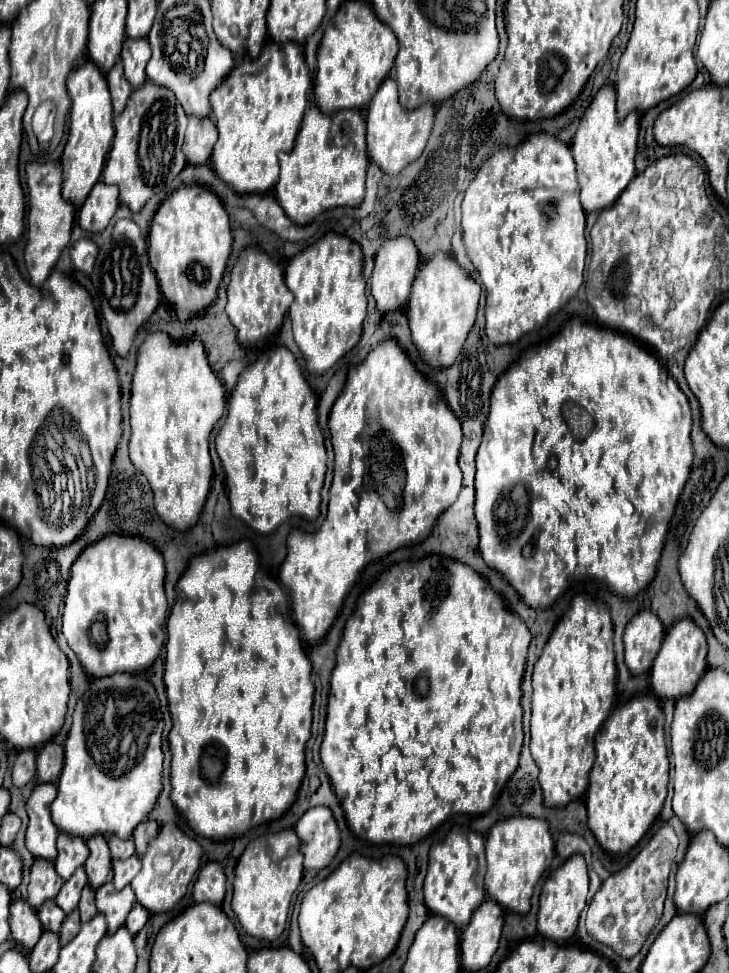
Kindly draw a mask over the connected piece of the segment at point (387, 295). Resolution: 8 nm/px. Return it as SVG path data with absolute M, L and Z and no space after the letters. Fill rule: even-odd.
M393 238L393 240L383 242L383 246L379 248L379 252L375 256L375 268L373 268L373 276L371 276L371 292L377 302L379 312L387 314L393 310L401 310L407 304L411 284L415 280L419 264L421 264L419 250L411 242L411 238Z

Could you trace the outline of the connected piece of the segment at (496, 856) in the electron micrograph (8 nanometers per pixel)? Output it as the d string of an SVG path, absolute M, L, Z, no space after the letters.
M529 816L501 820L489 830L485 852L487 852L487 874L485 874L487 896L495 898L499 906L525 916L531 908L533 888L539 882L541 874L551 866L555 856L555 842L551 838L549 824L545 820Z

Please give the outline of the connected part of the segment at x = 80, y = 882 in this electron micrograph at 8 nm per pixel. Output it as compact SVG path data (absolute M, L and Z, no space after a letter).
M77 868L75 874L63 884L61 892L57 894L55 898L55 904L65 912L65 914L71 914L75 908L77 908L77 902L79 902L79 894L83 890L83 886L87 884L87 874L83 868Z

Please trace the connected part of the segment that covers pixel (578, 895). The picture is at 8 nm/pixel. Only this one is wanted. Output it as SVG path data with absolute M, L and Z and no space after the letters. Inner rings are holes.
M575 854L563 866L559 866L543 884L541 898L539 898L539 920L537 920L539 934L543 934L559 944L569 942L577 930L579 914L583 912L583 908L587 904L587 892L589 892L587 864L581 854Z

